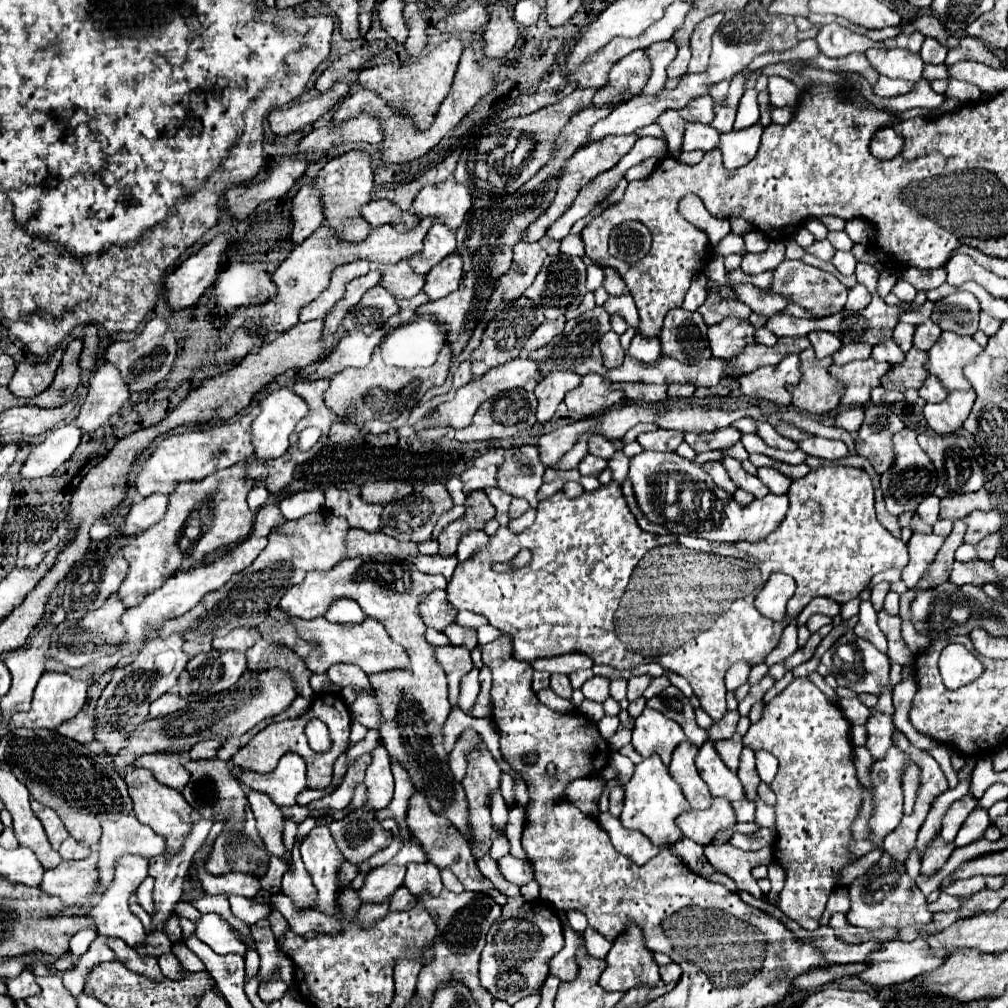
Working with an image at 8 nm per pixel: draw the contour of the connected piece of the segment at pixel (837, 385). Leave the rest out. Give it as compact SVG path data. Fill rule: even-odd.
M808 348L800 354L800 360L802 380L798 382L798 386L788 386L792 394L792 404L810 414L826 414L834 410L840 402L842 390L846 388L828 372L832 358L818 360L814 350Z

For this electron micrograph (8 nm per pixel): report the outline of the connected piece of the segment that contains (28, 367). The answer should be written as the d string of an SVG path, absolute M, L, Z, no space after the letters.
M56 350L56 354L50 356L50 360L44 364L18 364L16 374L8 384L10 392L18 398L32 398L42 394L50 386L60 366L60 360L62 360L62 350Z

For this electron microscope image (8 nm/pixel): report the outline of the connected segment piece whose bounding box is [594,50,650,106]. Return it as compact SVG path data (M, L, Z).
M632 52L610 70L610 82L600 88L594 96L594 106L608 106L616 102L616 96L620 98L622 92L628 92L630 96L636 96L642 92L642 86L646 84L646 78L650 74L650 64L646 58L646 52Z

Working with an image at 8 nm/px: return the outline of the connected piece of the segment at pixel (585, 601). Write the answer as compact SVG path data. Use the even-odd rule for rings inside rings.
M616 482L602 486L596 492L584 492L578 498L566 498L564 492L542 500L538 504L536 522L524 532L516 534L510 528L498 528L490 538L490 546L480 548L474 558L456 566L452 580L448 582L448 602L458 610L470 610L482 614L488 622L504 634L514 638L514 658L522 662L534 662L538 658L554 658L566 652L580 652L594 660L594 664L606 664L616 670L634 670L646 664L642 654L630 654L622 642L618 642L618 614L622 614L622 592L630 586L630 574L634 566L642 562L642 554L650 554L658 544L654 534L642 532L636 518L626 506L622 488ZM522 548L532 550L532 562L526 568L514 572L494 572L492 562L508 562Z

